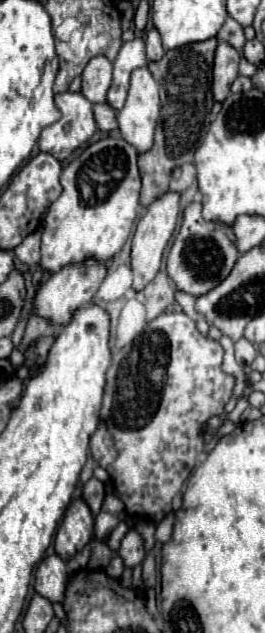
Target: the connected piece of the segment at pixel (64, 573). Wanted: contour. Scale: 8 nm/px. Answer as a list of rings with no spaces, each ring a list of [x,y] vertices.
[[[54,553],[42,559],[42,563],[36,569],[36,581],[34,589],[48,601],[64,601],[66,593],[66,579],[68,579],[68,569],[66,563]]]

